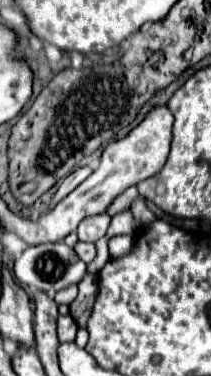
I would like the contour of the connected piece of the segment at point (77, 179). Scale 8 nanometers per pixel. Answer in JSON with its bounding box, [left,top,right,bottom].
[50,165,92,207]

